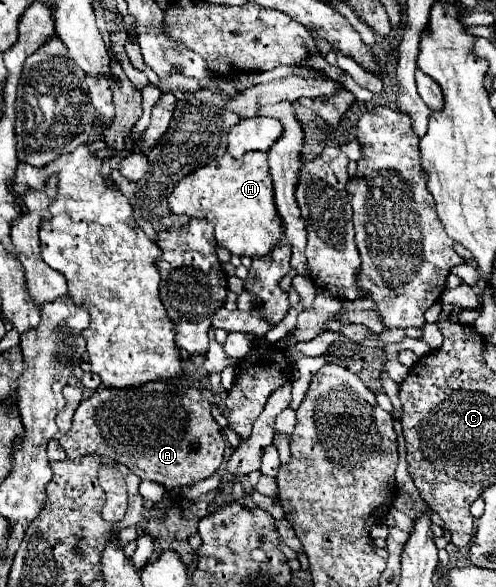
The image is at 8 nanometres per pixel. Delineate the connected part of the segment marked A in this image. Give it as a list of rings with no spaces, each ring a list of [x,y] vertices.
[[[149,382],[139,388],[99,388],[93,396],[85,398],[73,416],[71,430],[59,440],[67,458],[81,458],[85,454],[99,454],[109,462],[127,466],[141,480],[153,480],[167,490],[193,486],[199,480],[219,470],[223,462],[225,442],[219,424],[211,416],[211,404],[197,388],[173,382]]]

